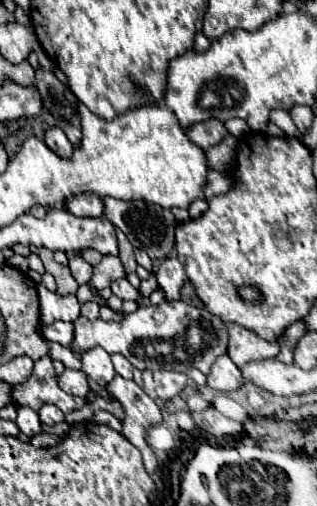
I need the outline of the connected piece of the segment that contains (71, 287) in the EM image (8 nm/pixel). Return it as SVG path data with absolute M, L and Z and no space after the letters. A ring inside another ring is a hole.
M40 248L38 250L40 254L40 260L44 262L44 268L54 274L56 282L58 282L58 288L62 290L62 294L74 294L78 290L78 284L74 282L74 278L68 266L60 266L58 262L54 262L52 258L52 252L46 250L46 248Z

